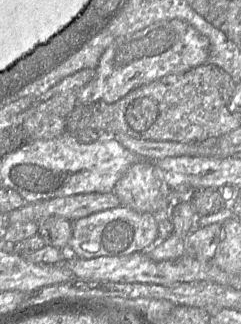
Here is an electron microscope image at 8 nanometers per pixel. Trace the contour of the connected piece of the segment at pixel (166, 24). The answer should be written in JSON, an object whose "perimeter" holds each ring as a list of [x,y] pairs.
{"perimeter":[[[179,19],[155,22],[138,32],[113,41],[95,68],[95,78],[79,91],[78,103],[115,103],[142,85],[204,64],[209,52],[209,39],[189,23]]]}

